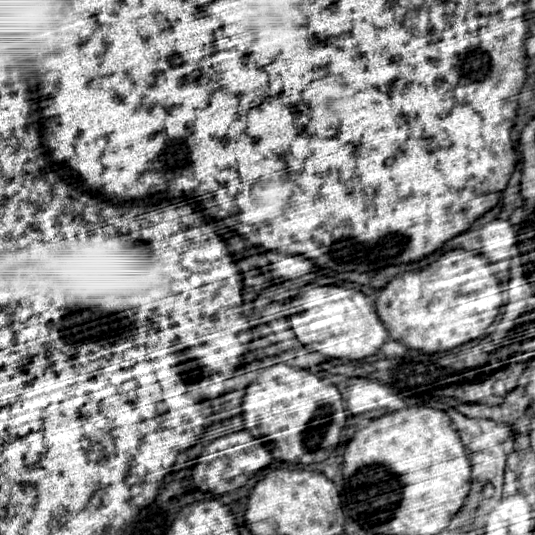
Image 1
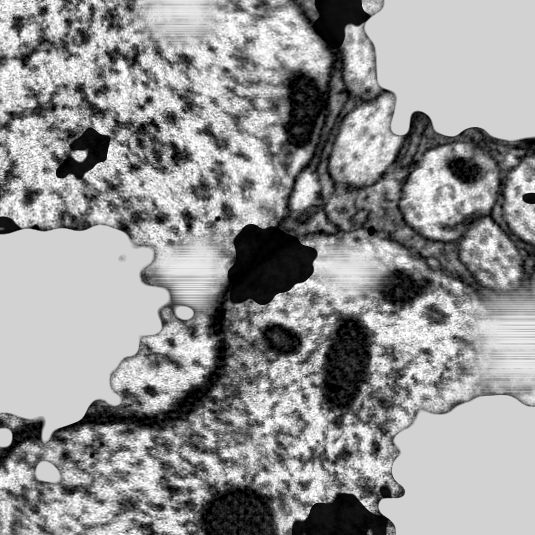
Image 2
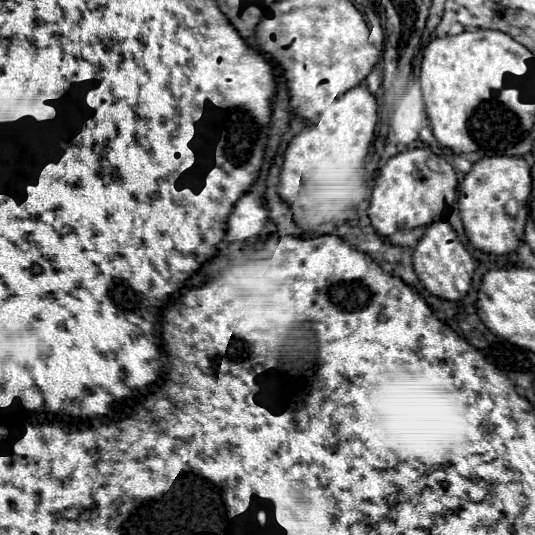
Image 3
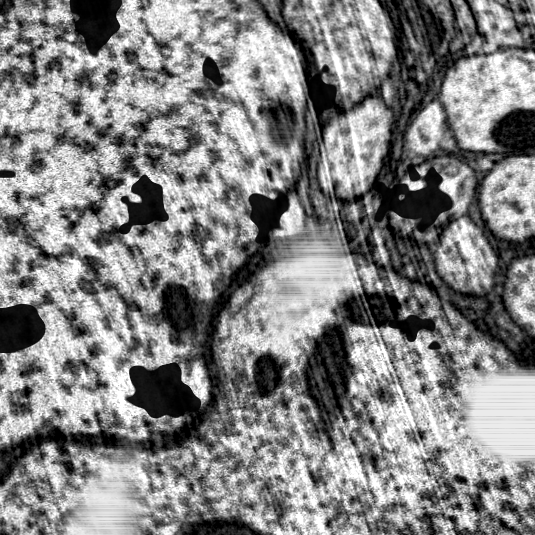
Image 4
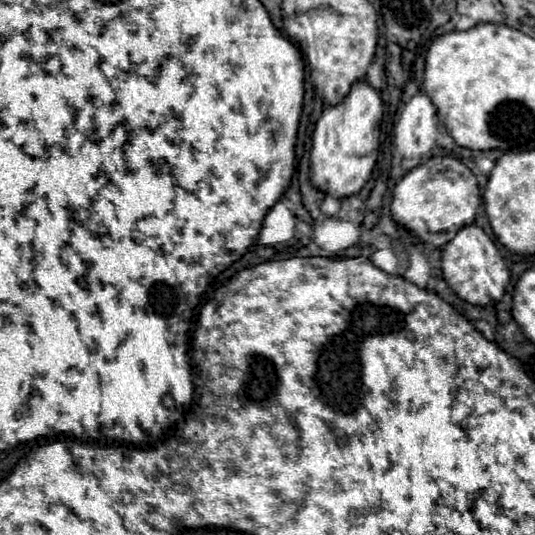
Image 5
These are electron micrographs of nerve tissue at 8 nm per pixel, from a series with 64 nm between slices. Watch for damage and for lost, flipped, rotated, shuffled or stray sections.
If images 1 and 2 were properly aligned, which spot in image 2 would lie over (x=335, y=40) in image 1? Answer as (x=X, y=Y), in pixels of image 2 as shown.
(x=88, y=113)

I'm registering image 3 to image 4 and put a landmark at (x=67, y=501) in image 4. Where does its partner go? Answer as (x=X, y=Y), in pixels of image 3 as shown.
(x=7, y=489)

